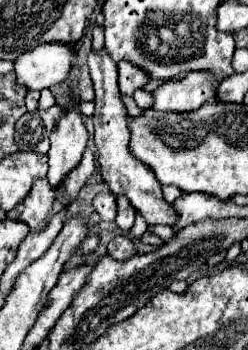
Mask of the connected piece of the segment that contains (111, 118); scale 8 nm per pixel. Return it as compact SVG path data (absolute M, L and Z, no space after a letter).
M90 50L88 54L88 68L94 82L94 142L98 148L98 164L100 174L110 188L112 194L122 194L130 200L134 210L138 210L146 224L164 224L172 226L172 204L168 204L162 196L162 186L152 174L150 166L144 166L138 158L132 158L132 152L128 152L128 112L120 100L118 90L118 66L108 58L106 50Z

